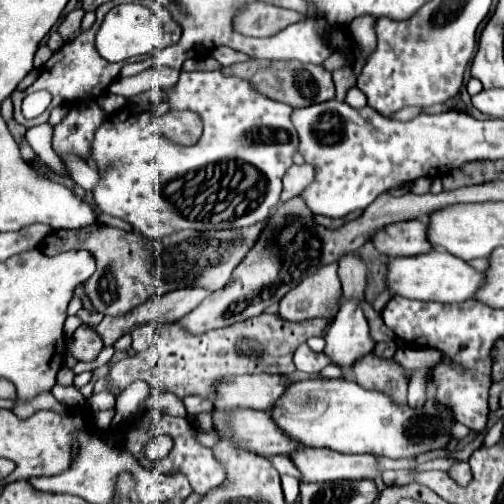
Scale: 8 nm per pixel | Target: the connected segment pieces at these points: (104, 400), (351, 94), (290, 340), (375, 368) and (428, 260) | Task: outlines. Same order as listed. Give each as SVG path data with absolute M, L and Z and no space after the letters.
M109 391L95 393L95 395L89 399L89 409L91 409L91 411L103 411L103 409L111 409L111 407L115 407L115 395L109 393Z
M351 87L351 89L347 91L347 95L345 95L345 103L349 103L349 105L353 105L353 107L359 109L361 105L367 103L367 97L365 97L365 93L359 91L357 87Z
M269 313L251 317L247 321L239 321L223 329L207 331L201 335L189 333L179 323L167 323L157 333L149 349L113 363L109 369L109 381L115 393L121 393L127 385L135 381L145 381L151 385L151 395L169 391L181 399L187 395L203 395L204 398L212 401L214 394L209 393L207 387L211 387L213 379L219 379L223 375L245 375L245 373L289 375L293 373L295 349L309 337L323 335L325 329L327 329L327 319L323 317L293 323L279 315L269 315Z
M367 355L357 361L353 373L363 389L389 395L399 405L407 403L407 379L403 377L403 369L391 359L383 361L375 355Z
M431 249L429 253L389 259L387 275L385 275L385 285L391 289L391 293L407 297L407 299L439 301L439 303L467 301L475 295L475 289L479 289L481 283L483 283L481 271L475 271L463 259L443 249Z

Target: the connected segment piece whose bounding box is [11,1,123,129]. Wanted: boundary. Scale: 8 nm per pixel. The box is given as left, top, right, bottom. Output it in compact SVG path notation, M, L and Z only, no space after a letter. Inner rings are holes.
M117 1L107 3L107 5L101 5L101 7L97 9L97 21L95 21L95 25L93 25L89 31L85 31L85 33L81 33L79 37L75 37L73 41L65 43L59 51L55 51L53 57L43 65L39 79L37 79L29 89L25 89L25 91L13 91L11 97L13 97L13 105L15 105L15 121L17 121L17 123L25 125L27 129L29 129L29 127L35 127L35 125L41 125L41 123L47 121L51 109L55 109L57 105L69 105L69 103L73 103L73 101L85 99L85 97L91 95L91 91L93 91L93 97L97 97L105 87L109 87L109 85L117 79L117 75L119 75L123 63L109 63L109 61L105 61L105 59L97 53L97 49L95 49L95 35L97 35L101 23L103 23L103 17L113 9L113 5L117 5ZM39 89L49 91L49 93L53 95L53 101L51 101L51 105L47 107L47 111L45 111L43 115L39 115L37 119L25 119L23 113L21 113L21 101L25 99L25 95L29 95L29 93L33 93L33 91L39 91Z

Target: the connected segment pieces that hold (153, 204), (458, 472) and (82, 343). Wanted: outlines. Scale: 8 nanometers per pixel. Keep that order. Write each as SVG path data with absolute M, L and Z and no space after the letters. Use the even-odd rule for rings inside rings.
M219 70L181 71L181 77L173 87L149 89L143 95L141 103L128 100L124 111L120 109L115 112L115 119L113 115L105 117L93 137L89 161L99 169L99 183L93 189L93 203L101 213L131 223L133 231L145 239L161 241L183 229L209 231L249 227L263 221L273 211L281 195L281 177L293 165L293 153L299 145L299 137L291 125L293 109L289 105L271 101L269 97L255 93L247 81L223 77ZM173 110L197 111L203 115L203 135L195 145L185 147L161 137L164 136L163 129L159 129L157 121L173 121ZM247 131L253 133L253 139L245 137Z
M457 463L453 469L449 469L451 477L455 477L455 481L459 481L461 485L467 485L467 481L471 479L471 469L469 469L469 463Z
M79 325L69 345L73 357L79 361L93 361L101 349L103 349L103 341L99 333L91 325Z

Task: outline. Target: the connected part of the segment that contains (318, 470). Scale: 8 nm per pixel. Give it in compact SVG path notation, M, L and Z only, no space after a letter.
M303 447L291 451L289 459L301 471L303 483L379 477L377 461L373 455L343 455L331 449Z

